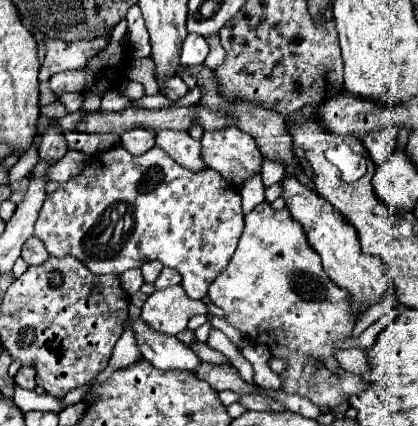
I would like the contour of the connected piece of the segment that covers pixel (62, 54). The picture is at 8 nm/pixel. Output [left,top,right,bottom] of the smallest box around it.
[39,40,107,82]

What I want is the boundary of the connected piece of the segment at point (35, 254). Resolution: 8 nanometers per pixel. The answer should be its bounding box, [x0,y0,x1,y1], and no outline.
[21,236,49,264]

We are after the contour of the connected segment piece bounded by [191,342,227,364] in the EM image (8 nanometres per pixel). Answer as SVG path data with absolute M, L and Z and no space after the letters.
M193 342L191 350L197 352L197 356L199 356L201 362L211 362L211 364L223 364L223 362L227 362L227 358L221 352L209 348L205 342Z

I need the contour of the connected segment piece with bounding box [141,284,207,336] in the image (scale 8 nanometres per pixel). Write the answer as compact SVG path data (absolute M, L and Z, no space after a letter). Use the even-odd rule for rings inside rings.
M177 284L177 286L169 286L169 288L163 288L161 292L153 292L147 302L143 304L141 308L141 318L151 324L155 330L159 332L165 332L165 334L171 334L175 336L177 332L185 330L187 328L187 322L191 316L195 314L207 314L207 306L201 302L201 300L193 300L185 294L183 286Z

